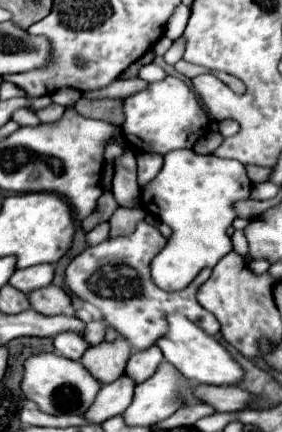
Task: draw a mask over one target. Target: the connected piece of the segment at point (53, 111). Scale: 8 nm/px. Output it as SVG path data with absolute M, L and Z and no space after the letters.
M51 104L51 106L47 106L45 110L39 110L37 116L41 118L41 122L49 124L49 122L59 122L61 116L63 116L63 112L65 112L65 110L63 110L59 104Z

